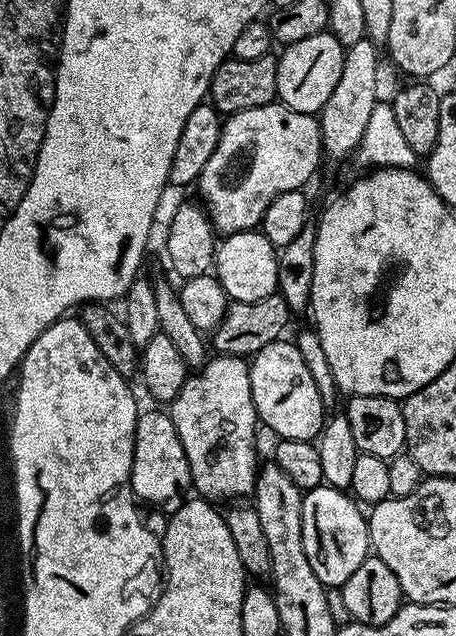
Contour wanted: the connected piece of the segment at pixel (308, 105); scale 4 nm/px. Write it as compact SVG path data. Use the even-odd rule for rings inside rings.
M327 30L304 38L304 42L287 44L281 51L282 56L277 57L277 99L287 108L297 112L321 113L324 102L328 102L328 94L332 94L336 82L340 82L340 70L344 55L342 44L334 37L333 32Z

